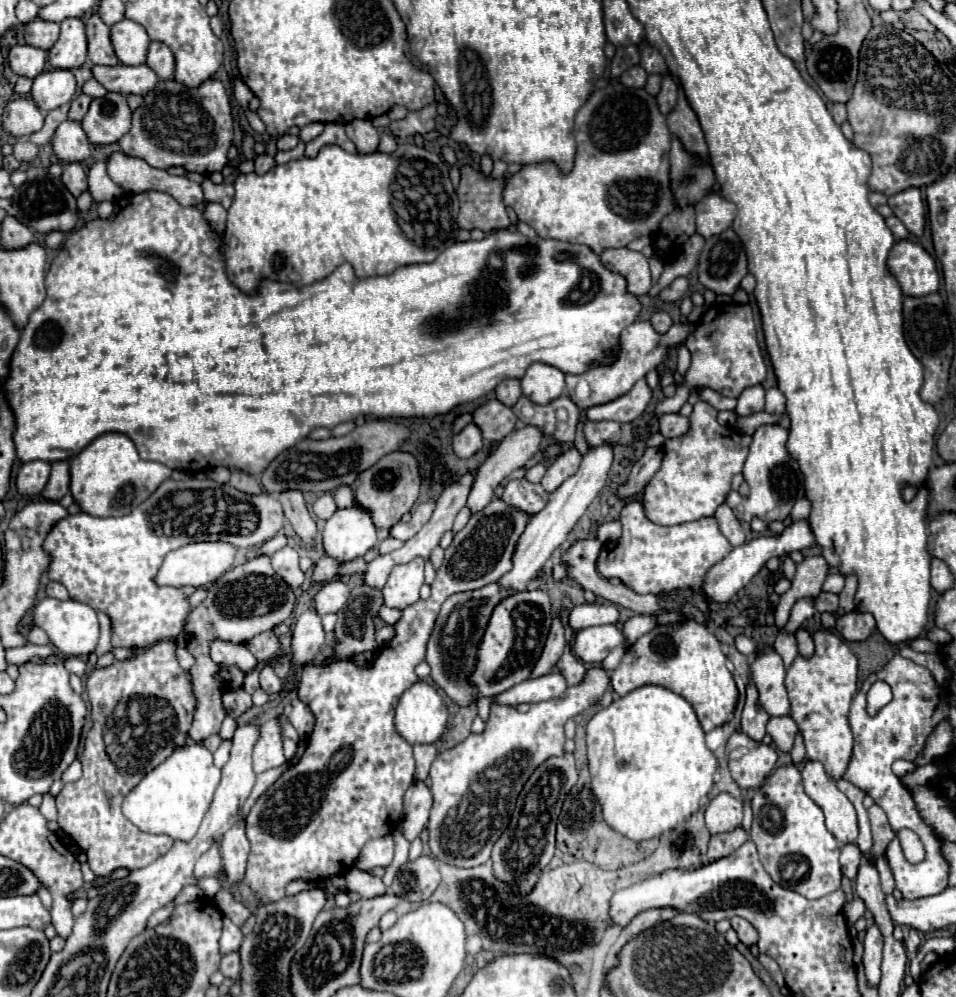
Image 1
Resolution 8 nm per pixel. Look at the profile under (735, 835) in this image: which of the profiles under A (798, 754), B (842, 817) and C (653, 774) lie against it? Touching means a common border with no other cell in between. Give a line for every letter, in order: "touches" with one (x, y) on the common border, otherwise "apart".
A: apart
B: apart
C: touches (707, 848)

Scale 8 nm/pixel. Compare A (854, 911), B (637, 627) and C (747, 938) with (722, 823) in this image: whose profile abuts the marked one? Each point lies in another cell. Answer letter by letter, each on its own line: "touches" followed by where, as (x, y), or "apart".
A: apart
B: apart
C: apart

